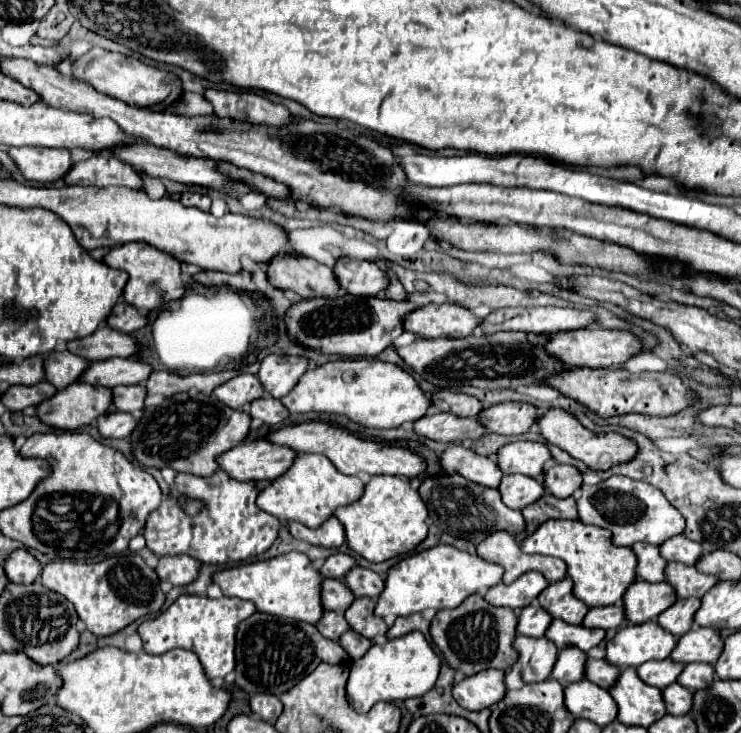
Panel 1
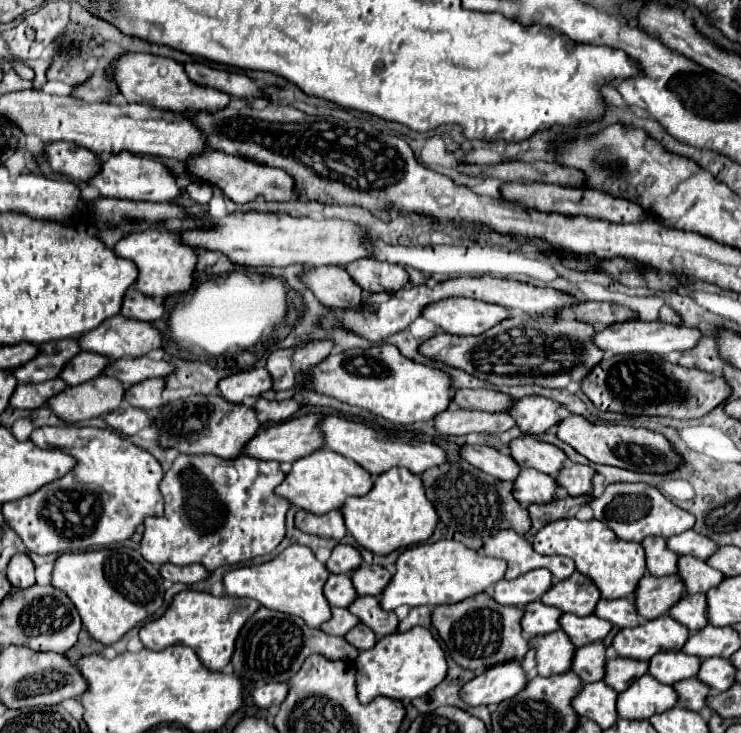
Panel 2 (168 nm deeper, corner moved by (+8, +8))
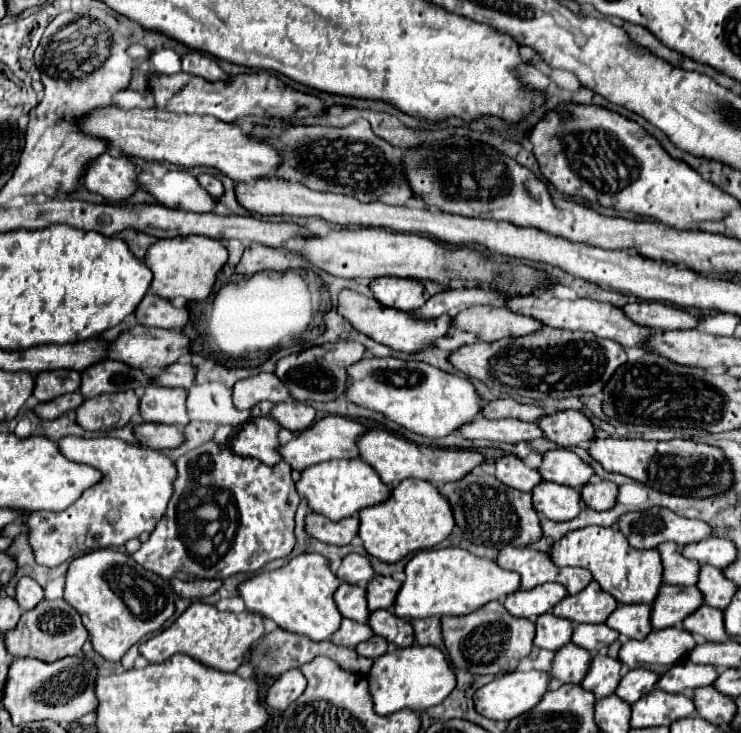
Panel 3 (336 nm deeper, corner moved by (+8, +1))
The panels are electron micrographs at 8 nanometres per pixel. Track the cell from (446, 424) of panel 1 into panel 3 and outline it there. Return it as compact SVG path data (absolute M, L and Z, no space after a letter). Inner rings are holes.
M486 417L476 419L460 429L466 439L488 439L498 443L520 443L544 437L538 423L526 423L520 419L498 419L490 421Z

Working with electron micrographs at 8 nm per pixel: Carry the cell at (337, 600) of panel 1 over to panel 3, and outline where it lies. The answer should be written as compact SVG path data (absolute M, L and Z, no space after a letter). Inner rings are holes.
M342 583L334 595L334 601L342 613L342 617L366 623L368 621L368 601L366 601L366 589L350 583Z

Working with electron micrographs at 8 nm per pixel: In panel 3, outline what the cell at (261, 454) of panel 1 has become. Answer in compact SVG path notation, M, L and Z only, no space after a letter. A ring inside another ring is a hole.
M328 415L328 417L320 419L320 421L316 421L306 431L302 431L294 441L282 445L280 447L280 455L296 471L304 471L310 465L316 465L316 463L322 463L322 461L330 461L330 459L356 459L358 457L356 441L366 431L368 429L362 423L354 421L354 419L340 417L340 415Z

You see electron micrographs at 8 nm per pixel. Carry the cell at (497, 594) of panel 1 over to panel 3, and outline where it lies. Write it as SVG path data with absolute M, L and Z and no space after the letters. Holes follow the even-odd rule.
M544 583L544 585L534 587L532 591L516 591L516 593L508 595L504 607L510 611L510 615L534 621L536 617L548 613L566 595L568 595L568 591L564 585Z

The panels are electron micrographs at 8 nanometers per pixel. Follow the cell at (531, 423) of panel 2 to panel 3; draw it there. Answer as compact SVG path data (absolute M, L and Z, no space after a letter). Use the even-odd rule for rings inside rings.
M560 411L538 421L544 435L560 447L586 447L596 435L592 421L582 411Z

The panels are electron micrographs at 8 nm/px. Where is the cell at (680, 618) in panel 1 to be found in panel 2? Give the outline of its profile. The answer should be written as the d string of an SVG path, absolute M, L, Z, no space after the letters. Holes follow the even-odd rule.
M684 594L680 598L680 602L676 602L668 610L668 616L672 616L676 622L684 624L690 632L704 628L708 624L708 620L706 620L706 596L704 594L696 594L696 596Z

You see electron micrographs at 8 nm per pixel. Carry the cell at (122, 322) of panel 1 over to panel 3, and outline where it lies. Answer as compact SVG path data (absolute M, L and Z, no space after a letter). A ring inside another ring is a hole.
M146 295L136 309L136 321L144 327L160 327L180 331L190 319L190 311L186 307L176 309L168 299Z

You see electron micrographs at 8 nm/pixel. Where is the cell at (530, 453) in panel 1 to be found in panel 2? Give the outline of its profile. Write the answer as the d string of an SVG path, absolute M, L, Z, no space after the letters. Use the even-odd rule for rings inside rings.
M520 436L508 444L510 456L516 458L520 468L534 468L538 472L556 476L562 464L566 462L566 456L560 448L554 444L542 442L534 436Z

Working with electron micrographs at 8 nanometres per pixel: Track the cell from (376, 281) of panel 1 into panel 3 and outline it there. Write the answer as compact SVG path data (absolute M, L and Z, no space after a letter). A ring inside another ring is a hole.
M378 277L372 281L370 291L380 303L398 311L412 311L426 303L424 285L418 279Z

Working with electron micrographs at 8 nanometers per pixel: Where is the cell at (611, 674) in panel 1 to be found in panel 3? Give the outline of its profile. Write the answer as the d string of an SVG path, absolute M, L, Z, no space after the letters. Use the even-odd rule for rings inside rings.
M632 669L622 677L622 681L616 689L616 695L620 699L624 699L626 703L636 703L642 695L646 695L654 689L656 681L658 681L656 673L652 673L648 669Z

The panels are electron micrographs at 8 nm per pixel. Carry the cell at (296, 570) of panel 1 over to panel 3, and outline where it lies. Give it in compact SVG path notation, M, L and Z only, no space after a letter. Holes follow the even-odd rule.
M302 553L276 571L260 573L244 581L240 585L240 597L248 611L272 619L284 631L306 635L312 641L324 641L340 629L342 615L334 603L338 587L340 579L330 571L326 557L318 553Z

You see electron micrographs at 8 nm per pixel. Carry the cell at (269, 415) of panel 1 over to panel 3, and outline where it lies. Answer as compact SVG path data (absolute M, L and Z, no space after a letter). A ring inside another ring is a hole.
M300 401L274 405L270 415L284 429L290 429L294 433L300 433L300 431L308 429L314 423L314 419L316 419L316 411L308 403L300 403Z

